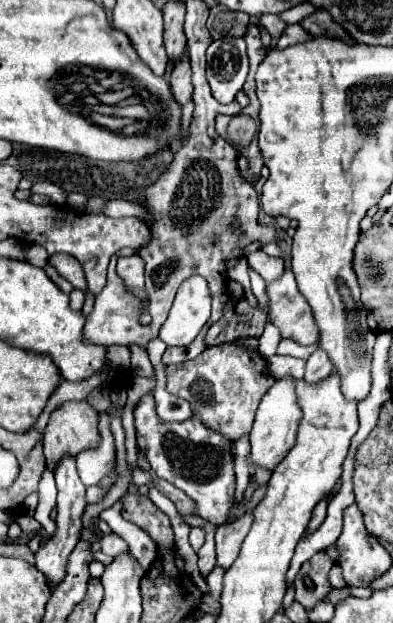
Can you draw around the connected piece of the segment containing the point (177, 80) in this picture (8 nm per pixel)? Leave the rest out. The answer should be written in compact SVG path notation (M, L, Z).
M184 52L184 60L176 64L172 70L172 80L170 80L170 90L180 106L188 104L192 100L192 82L190 82L190 64L188 64L188 52Z

